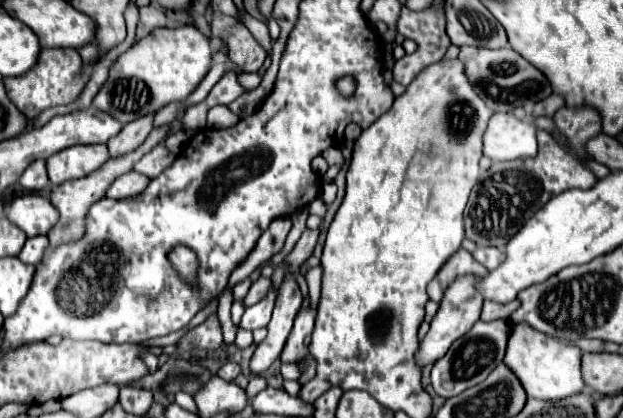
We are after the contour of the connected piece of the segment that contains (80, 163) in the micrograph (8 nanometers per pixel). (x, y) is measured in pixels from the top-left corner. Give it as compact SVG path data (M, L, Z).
M74 145L46 159L48 177L52 185L62 185L64 181L86 177L100 169L108 157L110 155L106 145Z

